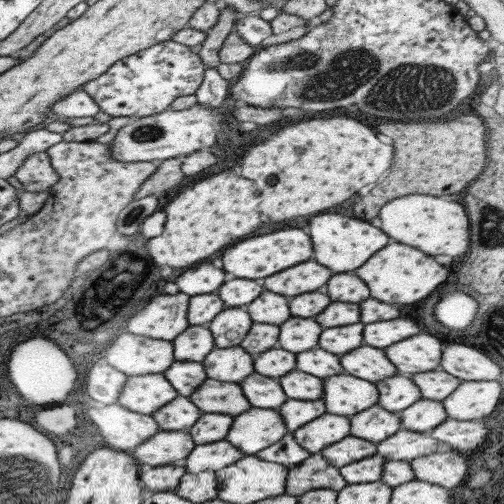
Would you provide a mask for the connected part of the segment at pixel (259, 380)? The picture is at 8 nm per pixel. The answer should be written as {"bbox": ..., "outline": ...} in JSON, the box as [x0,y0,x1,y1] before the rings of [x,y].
{"bbox":[239,374,287,408],"outline":[[[249,374],[239,386],[245,392],[247,402],[257,408],[279,408],[287,400],[275,380],[259,374]]]}

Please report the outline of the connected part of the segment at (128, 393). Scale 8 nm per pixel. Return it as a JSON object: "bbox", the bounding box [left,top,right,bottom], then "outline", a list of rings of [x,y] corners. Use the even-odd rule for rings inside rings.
{"bbox":[117,373,178,416],"outline":[[[162,373],[126,377],[117,403],[131,412],[152,416],[178,394]]]}

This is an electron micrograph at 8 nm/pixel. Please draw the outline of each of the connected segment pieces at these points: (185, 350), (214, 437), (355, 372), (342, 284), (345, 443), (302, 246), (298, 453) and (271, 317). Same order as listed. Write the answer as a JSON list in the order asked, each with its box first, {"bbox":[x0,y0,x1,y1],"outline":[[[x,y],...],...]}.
[{"bbox":[171,325,215,362],"outline":[[[188,325],[171,341],[171,344],[174,360],[181,362],[201,362],[215,347],[209,329],[202,325]]]},{"bbox":[187,414,233,445],"outline":[[[201,414],[201,418],[187,431],[195,445],[224,440],[233,418],[225,414]]]},{"bbox":[339,346,395,382],"outline":[[[359,346],[349,354],[341,354],[339,362],[343,366],[343,372],[367,382],[379,382],[395,374],[393,364],[385,358],[383,350],[371,346]]]},{"bbox":[325,274,367,302],"outline":[[[333,274],[325,286],[327,296],[333,302],[363,302],[367,294],[367,286],[355,274]]]},{"bbox":[321,435,376,469],"outline":[[[348,435],[321,450],[321,456],[329,465],[339,469],[356,461],[368,458],[376,452],[376,444]]]},{"bbox":[221,228,311,280],"outline":[[[287,228],[287,230],[273,232],[273,234],[263,234],[263,236],[255,236],[255,238],[247,238],[247,240],[237,242],[235,246],[227,248],[221,254],[221,264],[223,264],[223,270],[233,274],[235,278],[255,280],[255,278],[271,276],[283,268],[295,266],[295,264],[305,262],[309,258],[311,258],[309,236],[299,228]]]},{"bbox":[255,434,309,470],"outline":[[[285,434],[281,442],[275,442],[273,446],[256,452],[255,457],[261,461],[279,464],[289,470],[303,462],[309,454],[309,451],[303,450],[295,443],[295,438],[291,434]]]},{"bbox":[247,292,289,326],"outline":[[[261,292],[253,302],[249,302],[247,312],[252,322],[264,322],[279,326],[289,318],[287,312],[287,300],[280,294]]]}]

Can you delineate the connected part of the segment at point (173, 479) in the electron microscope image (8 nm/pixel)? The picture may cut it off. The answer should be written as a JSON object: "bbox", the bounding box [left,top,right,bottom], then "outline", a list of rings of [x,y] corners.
{"bbox":[138,463,185,493],"outline":[[[173,463],[173,465],[141,468],[138,477],[145,493],[165,492],[173,491],[185,472],[181,463]]]}

